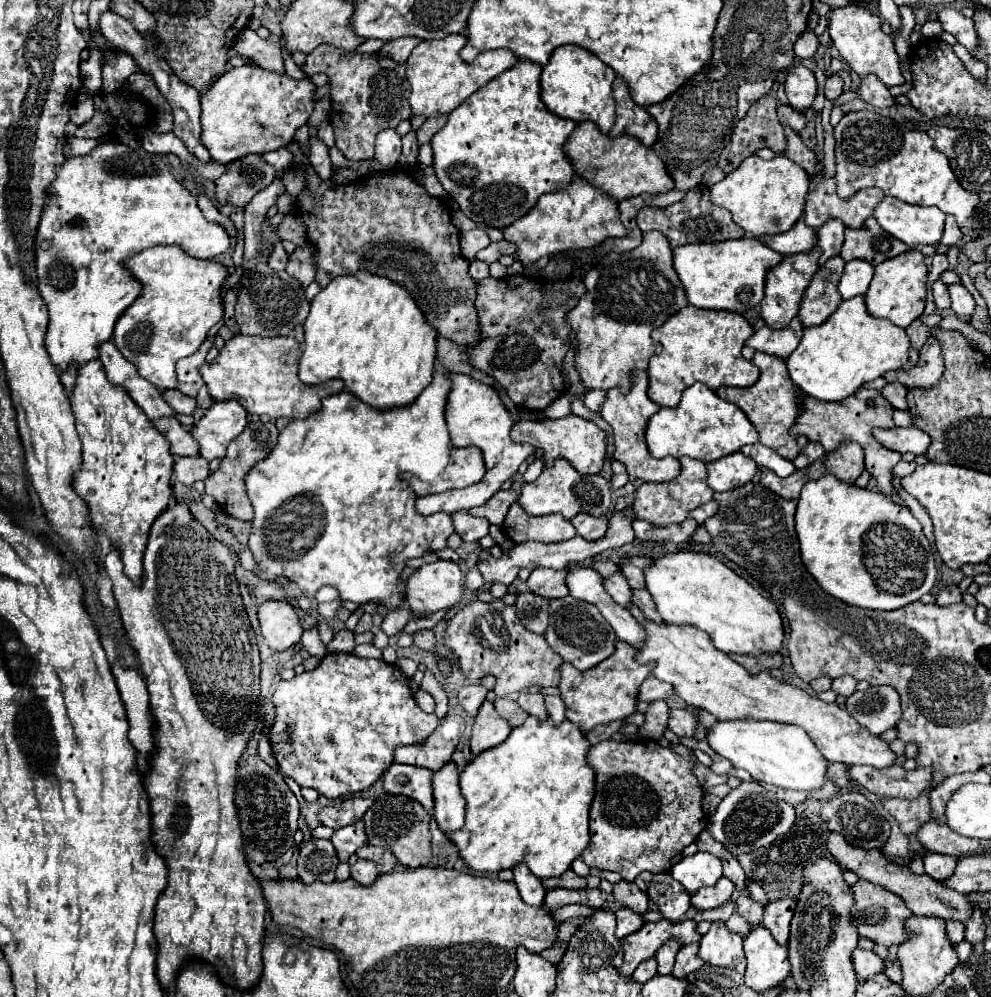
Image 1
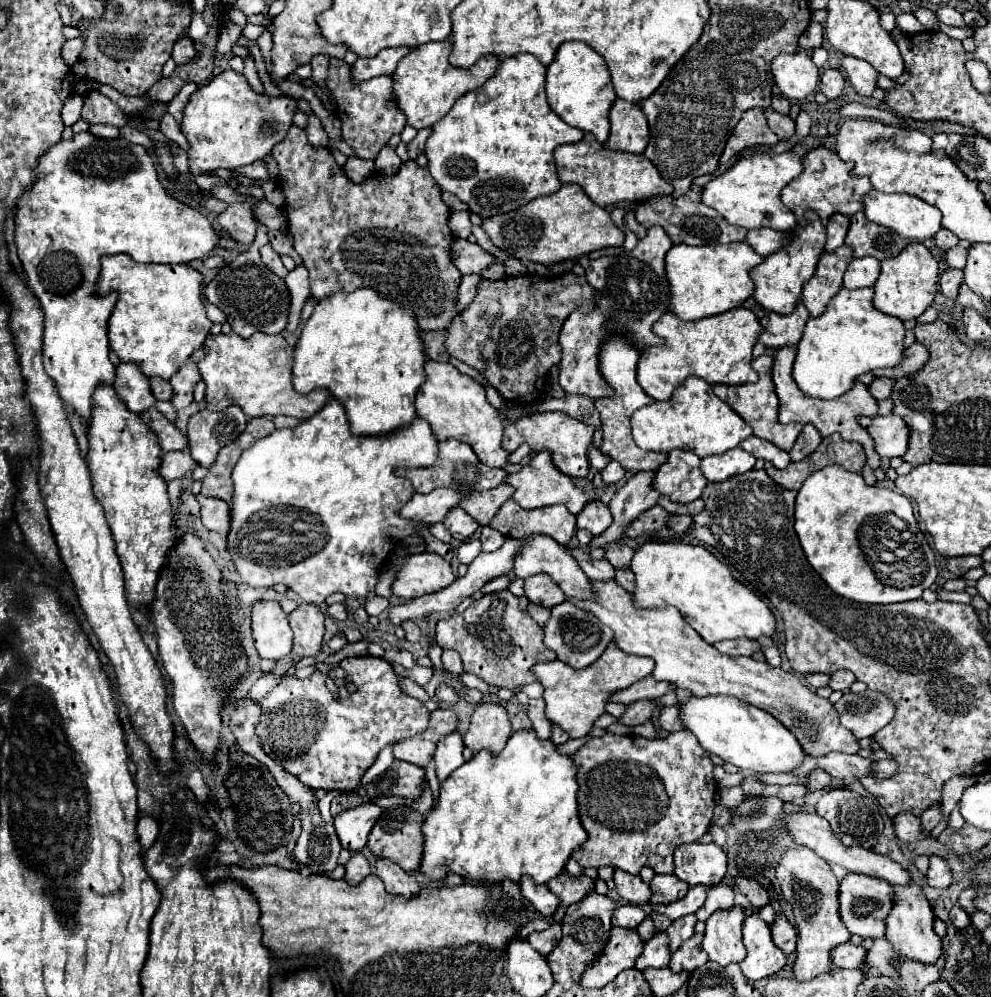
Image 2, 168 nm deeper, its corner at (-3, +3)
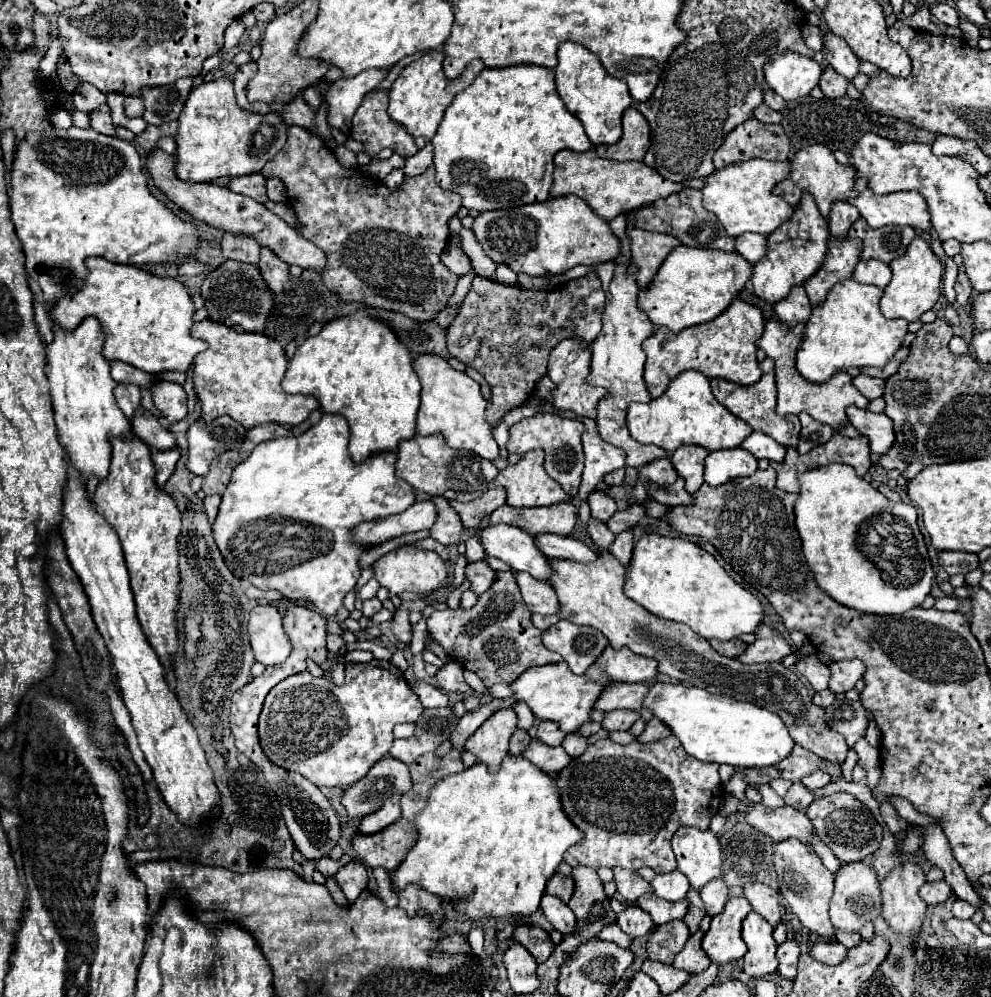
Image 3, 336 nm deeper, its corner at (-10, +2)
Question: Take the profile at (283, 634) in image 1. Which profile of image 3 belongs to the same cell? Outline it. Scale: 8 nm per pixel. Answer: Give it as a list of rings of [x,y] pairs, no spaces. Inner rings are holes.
[[[258,604],[250,612],[248,636],[254,658],[266,666],[282,664],[290,656],[290,638],[282,628],[282,614],[272,604]]]

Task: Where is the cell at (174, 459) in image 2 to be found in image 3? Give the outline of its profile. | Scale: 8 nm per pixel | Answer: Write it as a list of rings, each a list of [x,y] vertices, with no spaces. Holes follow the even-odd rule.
[[[178,448],[166,450],[166,452],[152,452],[152,460],[154,460],[154,466],[156,466],[156,484],[160,488],[174,474],[178,458],[180,458],[180,450]]]

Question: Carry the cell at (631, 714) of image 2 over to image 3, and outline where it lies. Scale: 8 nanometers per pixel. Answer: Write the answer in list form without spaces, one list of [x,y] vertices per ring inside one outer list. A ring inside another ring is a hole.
[[[614,710],[614,712],[606,712],[602,728],[606,730],[628,730],[636,720],[640,718],[640,714],[636,710]]]

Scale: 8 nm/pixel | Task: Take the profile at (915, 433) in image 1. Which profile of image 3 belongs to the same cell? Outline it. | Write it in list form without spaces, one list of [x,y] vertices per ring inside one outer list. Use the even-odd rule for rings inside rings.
[[[856,406],[848,408],[850,424],[870,440],[872,454],[886,454],[894,446],[894,422],[886,414],[874,414]]]

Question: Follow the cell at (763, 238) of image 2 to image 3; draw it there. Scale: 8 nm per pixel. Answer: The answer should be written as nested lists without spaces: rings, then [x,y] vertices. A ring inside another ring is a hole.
[[[742,234],[736,238],[736,252],[740,252],[748,262],[756,264],[766,254],[766,236],[762,234]]]

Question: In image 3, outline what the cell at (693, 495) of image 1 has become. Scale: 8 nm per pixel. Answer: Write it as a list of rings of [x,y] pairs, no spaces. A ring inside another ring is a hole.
[[[682,446],[670,456],[674,470],[686,482],[688,494],[698,492],[698,488],[704,484],[704,458],[706,456],[708,456],[708,450],[702,446]]]

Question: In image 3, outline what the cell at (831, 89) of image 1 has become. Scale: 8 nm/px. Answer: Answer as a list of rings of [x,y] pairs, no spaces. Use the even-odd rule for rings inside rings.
[[[826,68],[822,78],[820,78],[820,84],[818,84],[824,92],[826,98],[840,98],[840,96],[846,96],[846,86],[848,86],[848,80],[844,76],[840,76],[838,72],[834,72],[834,68]]]

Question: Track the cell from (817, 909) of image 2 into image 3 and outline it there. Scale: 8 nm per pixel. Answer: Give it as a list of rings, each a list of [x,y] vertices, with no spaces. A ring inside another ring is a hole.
[[[782,840],[774,844],[774,868],[780,880],[780,892],[788,900],[792,912],[798,920],[814,934],[824,940],[834,940],[834,926],[830,924],[828,904],[834,892],[834,874],[822,864],[820,856],[808,846],[798,840]]]

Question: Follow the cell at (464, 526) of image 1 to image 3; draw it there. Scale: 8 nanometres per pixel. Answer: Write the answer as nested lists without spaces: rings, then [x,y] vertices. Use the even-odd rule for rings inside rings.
[[[432,496],[430,498],[436,508],[438,508],[438,520],[436,524],[430,528],[432,532],[432,538],[438,540],[440,544],[444,546],[450,546],[450,544],[458,544],[460,538],[462,538],[462,532],[464,532],[464,526],[462,526],[462,520],[458,520],[458,514],[452,512],[450,508],[450,502],[442,496]]]

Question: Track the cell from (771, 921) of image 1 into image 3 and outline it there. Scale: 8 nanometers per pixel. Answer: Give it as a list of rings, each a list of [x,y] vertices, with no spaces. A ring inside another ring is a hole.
[[[786,940],[778,946],[778,952],[776,952],[776,958],[780,962],[778,966],[778,972],[784,976],[784,978],[790,978],[794,980],[796,978],[796,964],[798,964],[798,956],[800,956],[800,948],[794,940]]]

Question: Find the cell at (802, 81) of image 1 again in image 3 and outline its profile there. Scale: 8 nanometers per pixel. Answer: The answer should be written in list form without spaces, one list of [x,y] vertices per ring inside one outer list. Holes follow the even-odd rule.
[[[778,52],[764,64],[768,86],[784,100],[798,100],[810,94],[822,76],[822,68],[814,58],[794,52]]]

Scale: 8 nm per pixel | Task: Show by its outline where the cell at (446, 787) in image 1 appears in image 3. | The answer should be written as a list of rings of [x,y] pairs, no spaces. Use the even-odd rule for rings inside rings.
[[[606,648],[602,652],[602,656],[582,674],[576,676],[574,672],[570,672],[566,662],[558,662],[558,664],[548,664],[548,666],[538,666],[538,668],[530,668],[526,670],[514,684],[512,690],[514,694],[510,698],[504,700],[492,700],[488,704],[484,704],[482,708],[478,708],[476,712],[464,714],[456,726],[456,730],[450,736],[452,742],[452,750],[456,752],[464,752],[464,744],[466,740],[476,732],[476,728],[498,708],[508,708],[514,704],[514,700],[522,700],[530,706],[530,710],[540,718],[540,720],[554,720],[556,724],[560,724],[562,732],[566,734],[574,734],[580,730],[582,724],[590,722],[590,714],[594,710],[594,704],[598,700],[598,696],[602,694],[602,690],[610,684],[610,682],[628,682],[628,684],[636,684],[636,682],[650,682],[656,678],[656,660],[650,660],[646,656],[638,656],[634,652],[630,652],[630,648],[622,648],[622,650],[614,650],[614,648]]]

